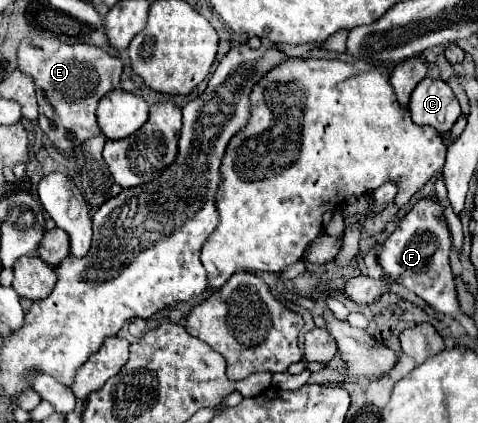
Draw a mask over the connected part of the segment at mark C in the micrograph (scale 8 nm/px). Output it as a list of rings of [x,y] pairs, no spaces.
[[[423,79],[411,93],[411,117],[417,125],[431,125],[439,133],[449,131],[461,115],[459,101],[455,99],[449,83],[443,79]]]

